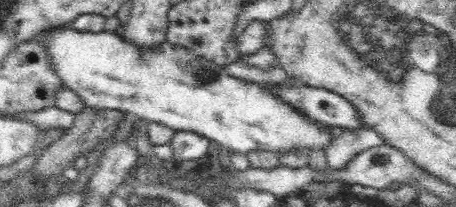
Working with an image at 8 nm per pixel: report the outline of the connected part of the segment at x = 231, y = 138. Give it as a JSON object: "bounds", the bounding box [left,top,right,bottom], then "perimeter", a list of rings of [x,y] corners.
{"bounds":[35,23,332,152],"perimeter":[[[72,23],[51,24],[39,30],[35,37],[42,47],[42,57],[64,87],[71,89],[86,105],[100,109],[117,109],[133,117],[169,127],[173,132],[192,132],[213,140],[233,152],[253,149],[291,149],[291,147],[327,147],[332,130],[329,127],[305,123],[281,100],[269,96],[259,85],[231,77],[205,56],[193,53],[189,47],[173,44],[169,38],[156,44],[139,44],[124,35],[109,31],[79,31]]]}

